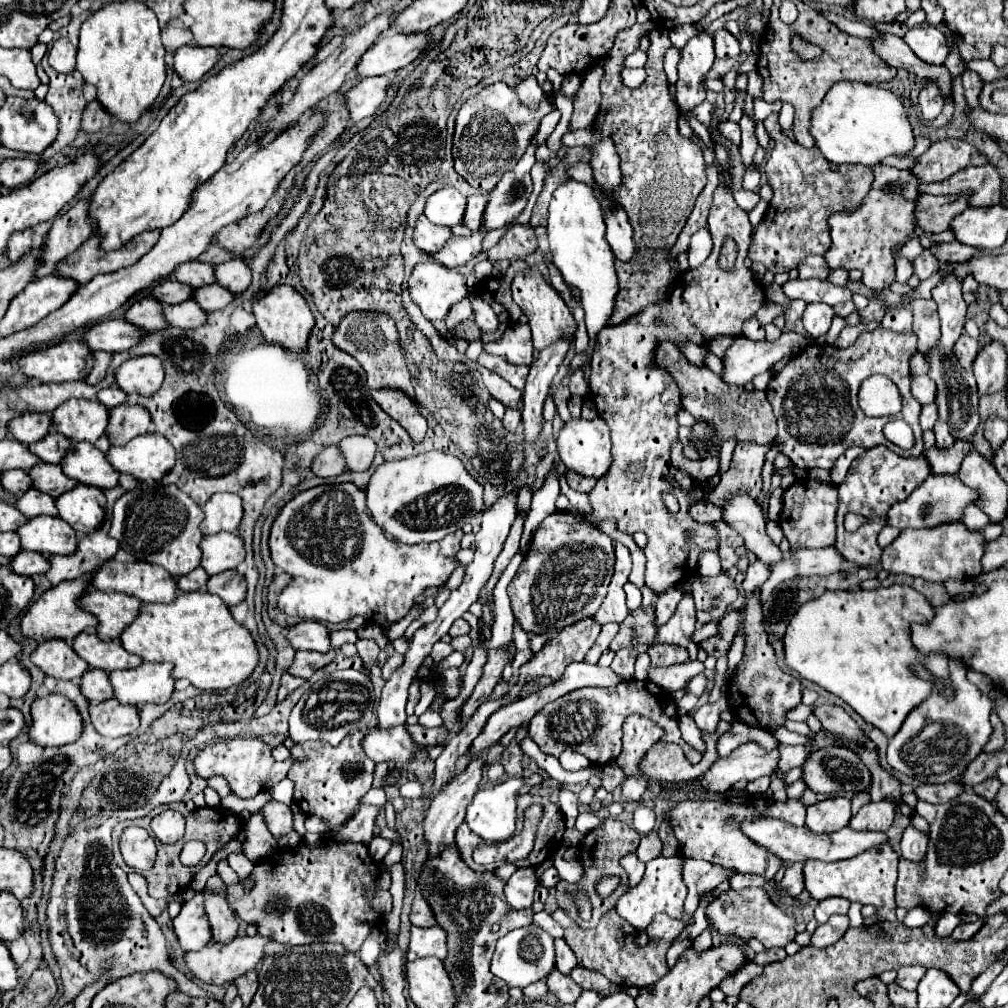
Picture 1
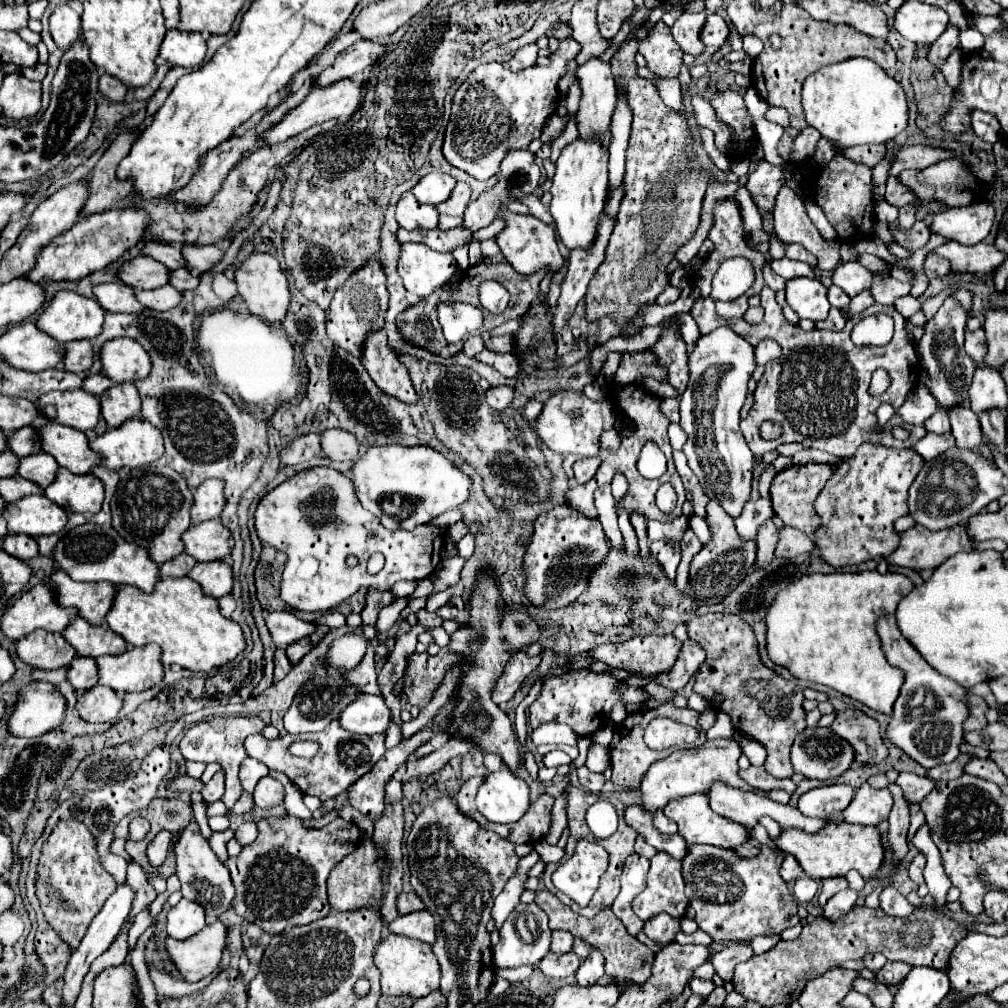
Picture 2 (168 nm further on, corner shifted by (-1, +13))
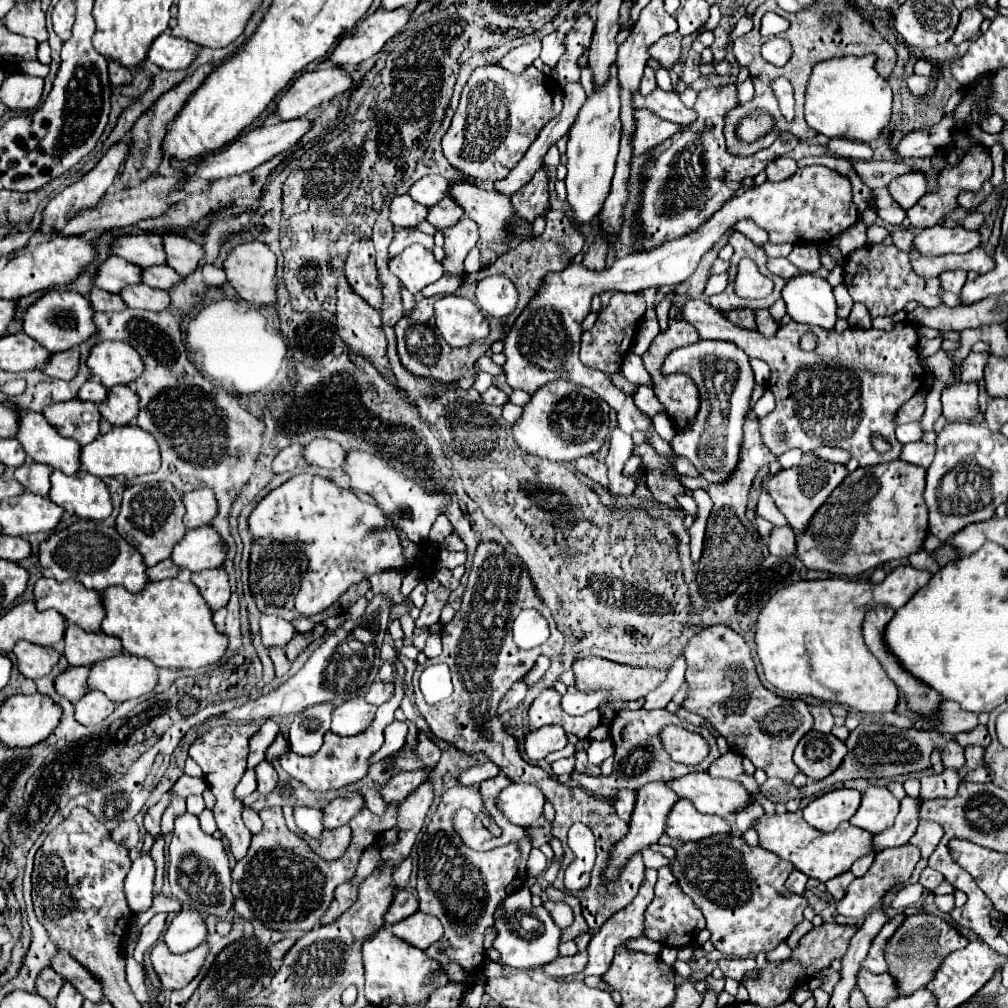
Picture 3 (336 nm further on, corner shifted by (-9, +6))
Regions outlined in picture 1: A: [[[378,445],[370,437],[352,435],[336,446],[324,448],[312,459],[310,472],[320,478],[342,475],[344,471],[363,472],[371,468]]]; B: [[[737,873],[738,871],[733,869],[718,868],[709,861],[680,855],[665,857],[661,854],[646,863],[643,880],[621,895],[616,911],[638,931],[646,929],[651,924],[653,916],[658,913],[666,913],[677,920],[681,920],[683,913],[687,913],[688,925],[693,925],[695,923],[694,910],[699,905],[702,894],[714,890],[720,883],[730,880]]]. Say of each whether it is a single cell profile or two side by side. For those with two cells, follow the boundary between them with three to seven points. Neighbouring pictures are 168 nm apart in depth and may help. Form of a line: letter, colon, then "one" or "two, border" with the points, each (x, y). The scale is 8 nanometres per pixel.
A: two, border (336, 446), (341, 458), (346, 469)
B: two, border (680, 856), (681, 876), (687, 890), (683, 902), (684, 912)

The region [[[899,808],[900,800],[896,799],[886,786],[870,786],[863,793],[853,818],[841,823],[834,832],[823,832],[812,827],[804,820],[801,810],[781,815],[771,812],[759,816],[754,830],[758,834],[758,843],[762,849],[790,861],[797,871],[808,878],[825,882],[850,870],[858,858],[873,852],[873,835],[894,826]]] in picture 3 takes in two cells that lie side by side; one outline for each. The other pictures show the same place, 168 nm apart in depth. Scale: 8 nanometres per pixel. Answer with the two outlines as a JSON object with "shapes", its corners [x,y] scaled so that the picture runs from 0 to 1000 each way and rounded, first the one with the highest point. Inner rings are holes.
{"shapes":[[[[863,780],[856,787],[853,799],[842,816],[869,828],[887,819],[893,802],[889,793],[880,781]]],[[[795,804],[775,809],[765,806],[753,810],[748,823],[756,842],[784,854],[791,864],[814,875],[843,863],[851,851],[866,845],[866,829],[862,824],[849,820],[842,814],[834,816],[827,825],[813,824],[798,813]]]]}

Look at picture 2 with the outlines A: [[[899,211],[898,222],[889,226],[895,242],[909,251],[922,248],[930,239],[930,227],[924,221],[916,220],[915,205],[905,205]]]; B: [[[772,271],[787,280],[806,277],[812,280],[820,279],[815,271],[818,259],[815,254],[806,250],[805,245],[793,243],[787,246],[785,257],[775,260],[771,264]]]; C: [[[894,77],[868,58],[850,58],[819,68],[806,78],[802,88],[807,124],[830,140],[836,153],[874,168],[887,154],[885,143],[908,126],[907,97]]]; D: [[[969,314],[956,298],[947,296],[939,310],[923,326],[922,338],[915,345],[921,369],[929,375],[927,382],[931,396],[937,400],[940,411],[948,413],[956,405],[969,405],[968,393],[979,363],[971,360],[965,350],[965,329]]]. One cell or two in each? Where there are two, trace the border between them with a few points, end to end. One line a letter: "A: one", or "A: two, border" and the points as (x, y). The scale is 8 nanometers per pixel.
A: two, border (917, 220), (906, 230), (902, 230), (897, 223)
B: two, border (784, 257), (800, 260), (814, 269)
C: two, border (884, 143), (856, 144), (846, 147), (840, 152)
D: one

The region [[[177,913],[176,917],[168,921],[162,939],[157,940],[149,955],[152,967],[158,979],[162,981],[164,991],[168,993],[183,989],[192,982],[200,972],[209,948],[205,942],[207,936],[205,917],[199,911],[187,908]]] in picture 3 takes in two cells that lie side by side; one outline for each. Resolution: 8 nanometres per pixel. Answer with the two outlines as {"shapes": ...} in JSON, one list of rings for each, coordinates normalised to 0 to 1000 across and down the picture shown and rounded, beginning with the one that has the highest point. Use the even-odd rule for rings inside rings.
{"shapes":[[[[182,902],[176,905],[161,927],[163,937],[174,946],[186,945],[203,935],[205,921],[203,910],[192,902]]],[[[162,932],[156,933],[148,948],[163,983],[169,985],[186,979],[198,964],[206,940],[205,936],[200,935],[186,945],[174,946],[167,941]]]]}

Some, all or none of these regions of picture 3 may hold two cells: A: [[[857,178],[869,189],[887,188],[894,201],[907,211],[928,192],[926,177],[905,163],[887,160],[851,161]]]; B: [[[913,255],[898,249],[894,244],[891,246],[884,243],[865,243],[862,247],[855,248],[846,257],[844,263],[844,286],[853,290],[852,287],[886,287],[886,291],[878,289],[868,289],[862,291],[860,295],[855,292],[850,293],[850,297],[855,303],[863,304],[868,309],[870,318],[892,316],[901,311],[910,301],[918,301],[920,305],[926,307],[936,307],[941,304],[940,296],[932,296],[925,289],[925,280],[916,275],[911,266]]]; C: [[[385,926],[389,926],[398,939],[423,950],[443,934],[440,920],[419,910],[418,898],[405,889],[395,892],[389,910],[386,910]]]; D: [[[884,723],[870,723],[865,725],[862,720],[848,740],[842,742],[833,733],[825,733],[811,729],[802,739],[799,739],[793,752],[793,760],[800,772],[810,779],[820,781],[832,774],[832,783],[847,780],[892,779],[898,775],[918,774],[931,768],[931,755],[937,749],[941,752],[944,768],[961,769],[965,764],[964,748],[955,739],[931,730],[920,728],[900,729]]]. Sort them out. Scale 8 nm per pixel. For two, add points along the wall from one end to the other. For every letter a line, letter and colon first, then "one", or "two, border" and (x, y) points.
A: two, border (912, 172), (898, 175), (888, 184), (887, 188)
B: one
C: two, border (418, 910), (403, 918), (389, 926)
D: two, border (845, 742), (846, 752), (844, 758), (837, 769), (830, 773)

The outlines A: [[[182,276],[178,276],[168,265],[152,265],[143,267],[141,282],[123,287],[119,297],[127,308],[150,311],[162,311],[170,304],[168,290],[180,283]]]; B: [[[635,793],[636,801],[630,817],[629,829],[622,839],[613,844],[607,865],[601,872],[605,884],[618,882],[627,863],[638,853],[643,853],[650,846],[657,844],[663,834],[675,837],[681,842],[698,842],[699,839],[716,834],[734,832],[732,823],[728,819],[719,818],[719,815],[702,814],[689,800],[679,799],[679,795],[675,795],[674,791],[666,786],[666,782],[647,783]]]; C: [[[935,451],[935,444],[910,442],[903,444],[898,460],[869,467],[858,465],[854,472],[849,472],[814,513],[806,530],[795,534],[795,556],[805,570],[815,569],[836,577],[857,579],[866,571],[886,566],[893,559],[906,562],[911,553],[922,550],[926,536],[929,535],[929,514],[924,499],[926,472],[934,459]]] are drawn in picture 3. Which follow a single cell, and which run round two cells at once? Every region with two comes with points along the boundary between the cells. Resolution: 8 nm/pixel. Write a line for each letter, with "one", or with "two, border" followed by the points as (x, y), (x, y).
A: two, border (141, 282), (162, 288), (166, 292)
B: two, border (679, 800), (669, 809), (665, 817), (665, 833)
C: two, border (899, 459), (912, 464), (918, 464), (926, 469)

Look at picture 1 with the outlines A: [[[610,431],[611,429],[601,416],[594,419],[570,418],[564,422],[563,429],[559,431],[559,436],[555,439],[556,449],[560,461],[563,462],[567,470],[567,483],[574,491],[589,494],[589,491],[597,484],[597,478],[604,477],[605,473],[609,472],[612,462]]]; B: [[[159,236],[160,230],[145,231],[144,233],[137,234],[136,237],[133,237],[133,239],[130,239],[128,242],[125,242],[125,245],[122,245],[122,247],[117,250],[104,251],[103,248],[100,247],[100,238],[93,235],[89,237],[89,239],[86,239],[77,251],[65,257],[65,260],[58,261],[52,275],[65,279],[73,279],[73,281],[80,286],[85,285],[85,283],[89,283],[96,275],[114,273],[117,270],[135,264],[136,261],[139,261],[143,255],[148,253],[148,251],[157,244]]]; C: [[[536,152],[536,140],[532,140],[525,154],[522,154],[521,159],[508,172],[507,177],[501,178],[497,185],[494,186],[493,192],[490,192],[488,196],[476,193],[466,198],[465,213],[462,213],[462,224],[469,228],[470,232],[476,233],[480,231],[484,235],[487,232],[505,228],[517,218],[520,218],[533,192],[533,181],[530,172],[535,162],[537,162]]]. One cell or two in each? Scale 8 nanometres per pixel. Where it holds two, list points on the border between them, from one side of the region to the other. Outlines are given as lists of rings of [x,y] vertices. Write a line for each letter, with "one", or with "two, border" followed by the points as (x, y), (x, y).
A: two, border (567, 471), (571, 469), (585, 476), (596, 478)
B: one
C: two, border (488, 196), (481, 213), (480, 230)

